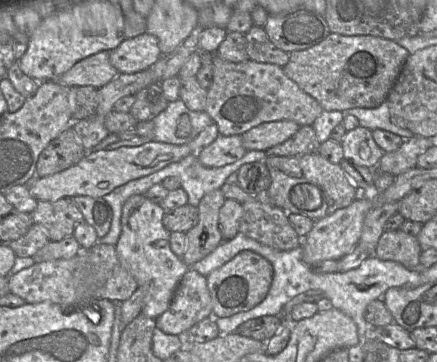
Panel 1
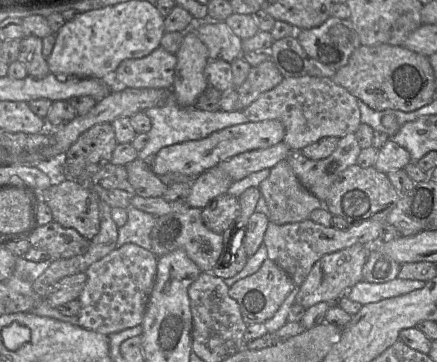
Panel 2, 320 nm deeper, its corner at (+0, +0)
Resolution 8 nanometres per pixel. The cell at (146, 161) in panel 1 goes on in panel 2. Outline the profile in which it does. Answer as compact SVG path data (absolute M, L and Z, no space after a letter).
M279 120L247 122L214 132L201 140L193 140L166 146L149 161L151 170L159 177L183 175L195 178L203 172L215 168L220 163L244 152L269 148L283 142L285 127Z

